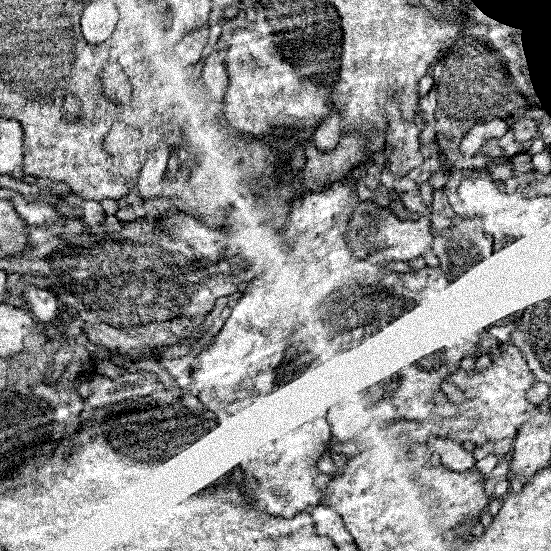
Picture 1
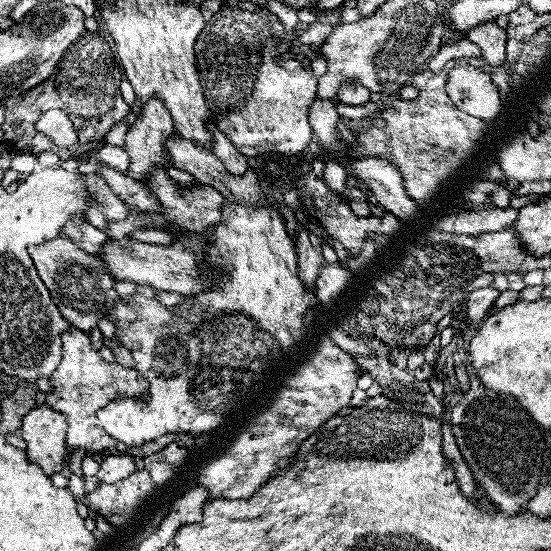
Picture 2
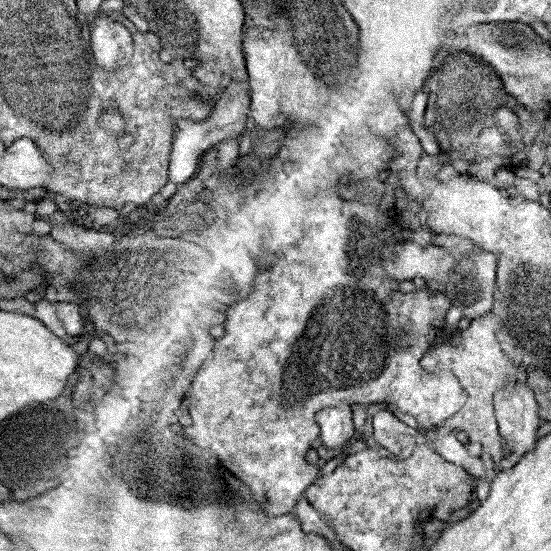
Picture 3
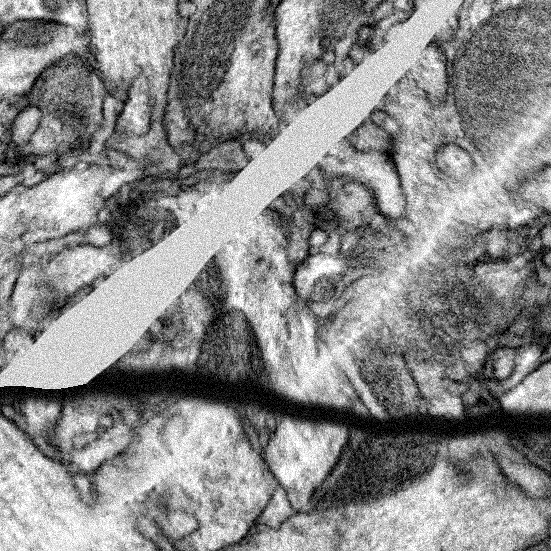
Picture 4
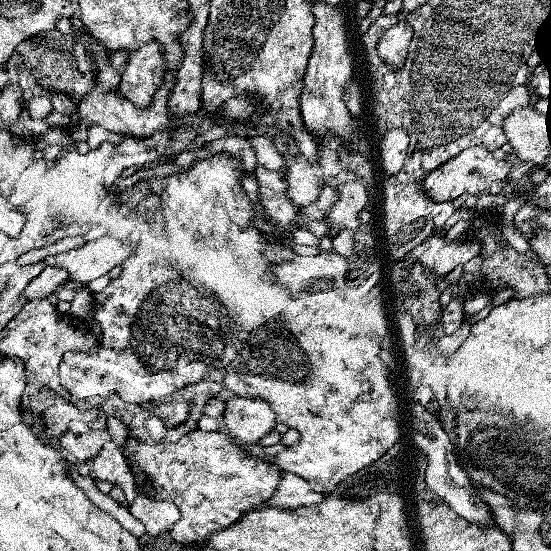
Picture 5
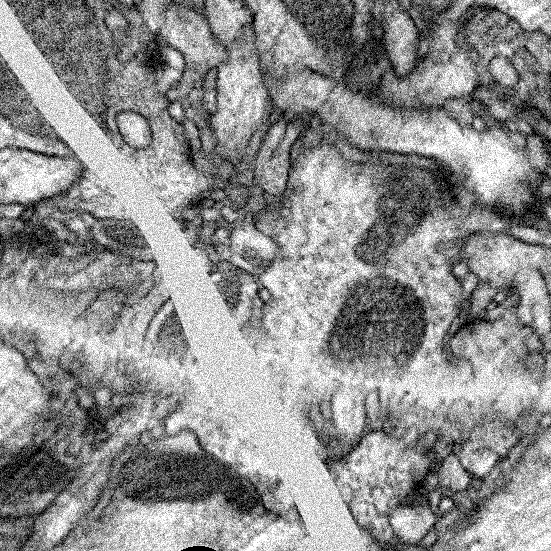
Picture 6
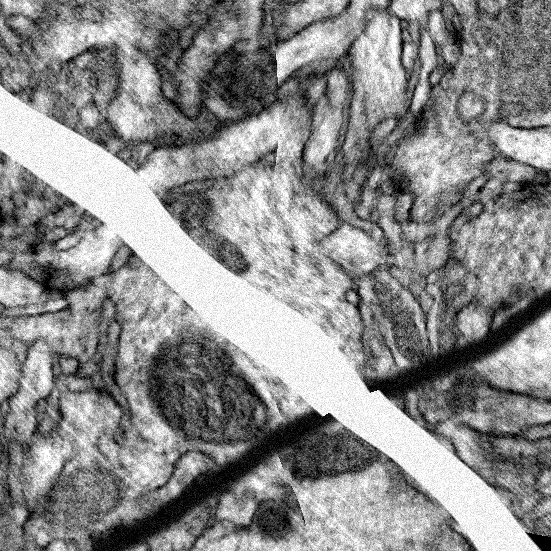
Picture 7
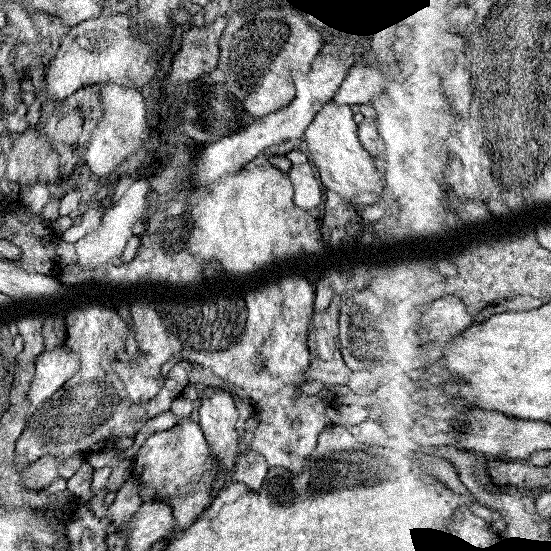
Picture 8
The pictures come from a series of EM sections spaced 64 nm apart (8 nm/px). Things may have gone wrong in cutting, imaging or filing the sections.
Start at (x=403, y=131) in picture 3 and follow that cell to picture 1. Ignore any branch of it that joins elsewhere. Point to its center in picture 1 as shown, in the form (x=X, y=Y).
(x=403, y=151)

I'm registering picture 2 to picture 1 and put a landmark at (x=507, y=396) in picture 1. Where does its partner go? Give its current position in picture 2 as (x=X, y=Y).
(x=80, y=397)

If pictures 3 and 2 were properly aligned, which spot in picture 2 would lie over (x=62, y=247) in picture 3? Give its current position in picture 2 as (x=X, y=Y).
(x=489, y=238)

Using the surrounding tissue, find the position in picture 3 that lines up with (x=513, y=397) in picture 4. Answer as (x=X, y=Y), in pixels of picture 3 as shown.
(x=64, y=354)

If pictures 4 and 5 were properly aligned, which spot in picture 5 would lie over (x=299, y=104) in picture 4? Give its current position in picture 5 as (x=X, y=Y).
(x=333, y=123)

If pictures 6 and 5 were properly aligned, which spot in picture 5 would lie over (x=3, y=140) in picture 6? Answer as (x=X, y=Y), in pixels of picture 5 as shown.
(x=485, y=139)

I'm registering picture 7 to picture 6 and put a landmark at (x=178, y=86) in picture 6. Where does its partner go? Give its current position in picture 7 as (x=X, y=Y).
(x=434, y=50)

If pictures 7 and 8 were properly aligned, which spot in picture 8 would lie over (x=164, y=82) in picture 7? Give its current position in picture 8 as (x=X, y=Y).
(x=148, y=110)

